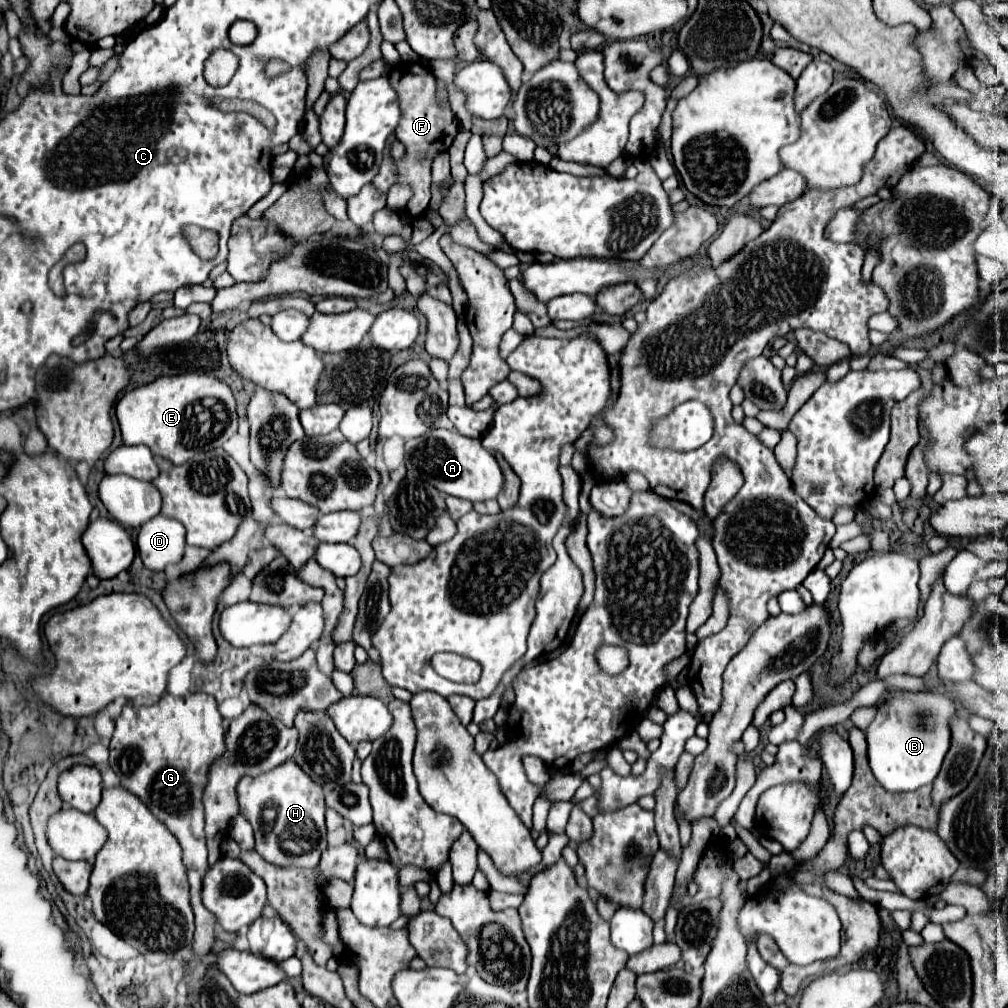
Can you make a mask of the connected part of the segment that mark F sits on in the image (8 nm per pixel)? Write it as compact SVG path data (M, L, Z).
M401 62L389 72L389 82L397 92L397 98L399 98L397 102L401 108L401 120L395 130L395 136L407 148L405 158L397 162L399 182L413 186L415 196L411 198L407 212L417 218L427 210L429 200L431 200L429 198L429 194L431 194L431 162L439 152L447 150L453 144L453 140L459 132L459 126L457 126L457 118L455 118L453 110L449 106L441 106L435 100L435 78L427 66L413 64L413 62Z

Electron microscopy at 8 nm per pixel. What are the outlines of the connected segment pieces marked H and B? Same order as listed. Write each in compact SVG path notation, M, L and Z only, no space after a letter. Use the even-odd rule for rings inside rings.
M287 760L279 764L277 768L261 774L259 778L243 776L239 786L239 806L241 816L253 826L255 832L255 850L271 864L275 866L299 866L305 870L315 870L319 864L319 858L323 850L327 848L325 840L325 796L317 782L313 782L303 770L299 770L299 764L293 760Z
M897 692L891 702L879 706L875 720L865 730L869 764L883 788L889 792L913 792L931 784L951 742L949 718L955 716L955 702L941 692Z

